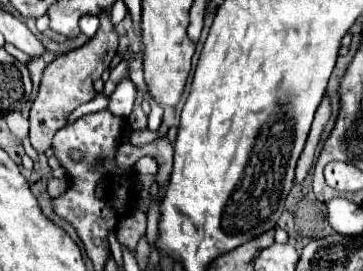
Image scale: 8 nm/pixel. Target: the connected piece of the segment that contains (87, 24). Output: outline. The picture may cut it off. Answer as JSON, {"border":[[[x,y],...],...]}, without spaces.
{"border":[[[83,16],[81,18],[81,32],[87,36],[87,38],[91,38],[95,32],[97,32],[97,28],[99,28],[99,18],[97,16]]]}

